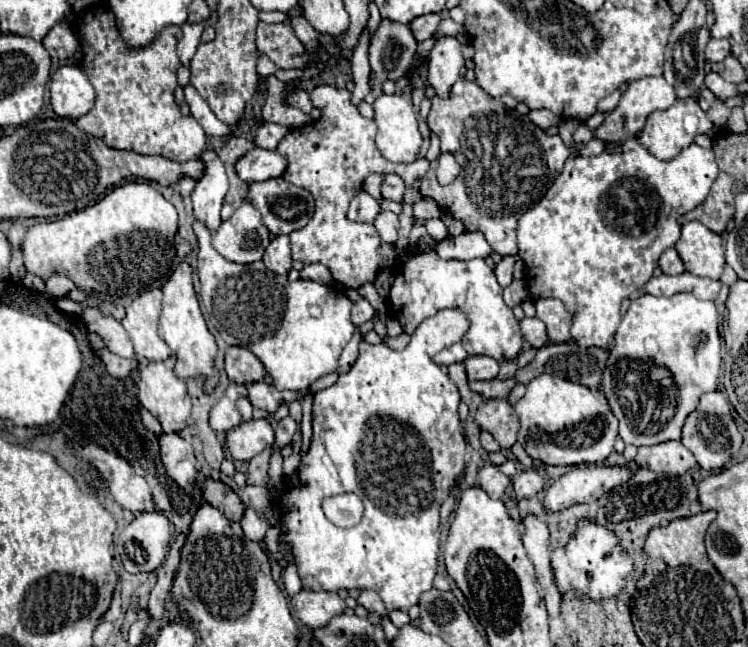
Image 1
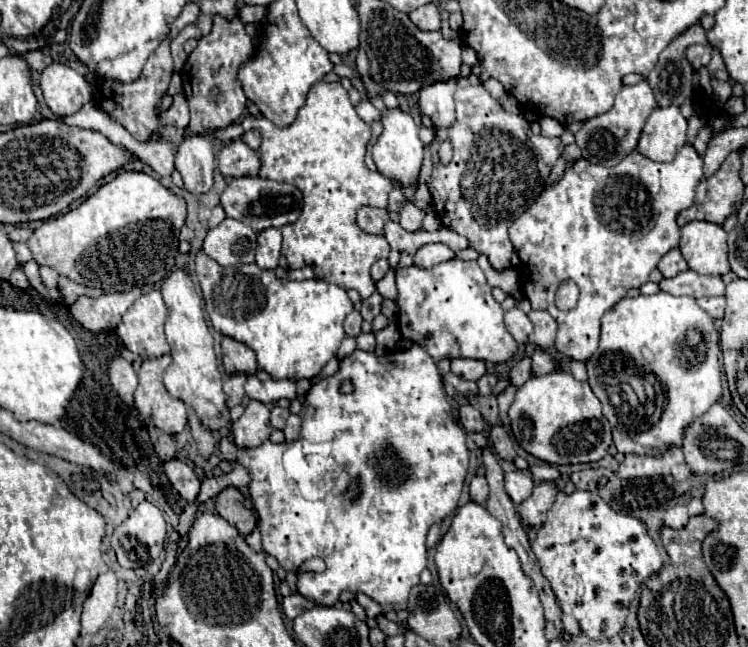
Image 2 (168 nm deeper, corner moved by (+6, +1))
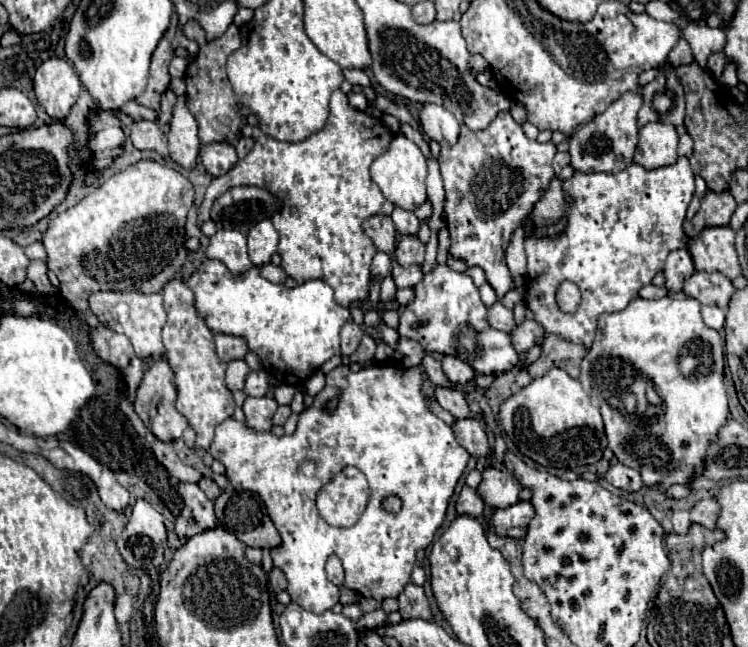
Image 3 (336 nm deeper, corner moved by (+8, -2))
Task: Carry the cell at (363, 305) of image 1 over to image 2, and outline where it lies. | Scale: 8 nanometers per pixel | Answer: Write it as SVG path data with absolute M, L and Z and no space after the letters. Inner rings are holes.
M352 311L348 317L346 317L346 321L344 321L344 331L346 331L346 335L350 335L350 337L358 337L360 335L360 325L362 325L362 317L360 317L360 313L358 311Z

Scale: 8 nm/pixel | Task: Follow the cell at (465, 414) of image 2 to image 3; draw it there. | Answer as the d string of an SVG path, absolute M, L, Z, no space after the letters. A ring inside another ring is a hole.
M436 388L436 400L438 404L448 410L454 418L458 420L464 420L470 416L470 408L468 408L468 402L464 398L462 392L458 390L448 390L448 388Z

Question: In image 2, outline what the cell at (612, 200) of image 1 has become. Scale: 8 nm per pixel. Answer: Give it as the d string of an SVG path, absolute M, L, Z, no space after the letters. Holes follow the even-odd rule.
M684 145L670 163L650 161L638 151L626 155L610 169L578 159L566 169L564 177L556 185L548 185L538 201L512 223L510 241L524 267L524 297L528 297L532 309L548 309L548 313L556 319L558 353L578 361L590 359L590 355L598 349L600 317L604 311L612 309L628 293L628 289L644 285L658 261L670 249L678 247L680 227L676 223L676 215L694 203L700 177L702 159L692 145ZM564 279L572 279L580 287L580 301L572 311L560 311L554 305L554 293Z

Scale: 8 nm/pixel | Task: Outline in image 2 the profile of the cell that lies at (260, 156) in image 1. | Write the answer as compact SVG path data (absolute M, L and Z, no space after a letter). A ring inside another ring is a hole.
M234 139L218 153L218 171L224 177L252 177L260 169L260 157L242 139Z

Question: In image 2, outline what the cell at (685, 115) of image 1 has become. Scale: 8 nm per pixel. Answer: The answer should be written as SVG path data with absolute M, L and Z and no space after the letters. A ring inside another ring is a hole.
M678 105L654 109L646 119L638 151L652 161L672 161L686 143L686 119Z

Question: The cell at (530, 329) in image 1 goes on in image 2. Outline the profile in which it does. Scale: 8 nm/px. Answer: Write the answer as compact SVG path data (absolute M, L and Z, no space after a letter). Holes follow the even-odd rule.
M512 307L510 311L506 311L504 313L504 325L518 343L528 343L528 335L532 333L532 323L522 309Z

